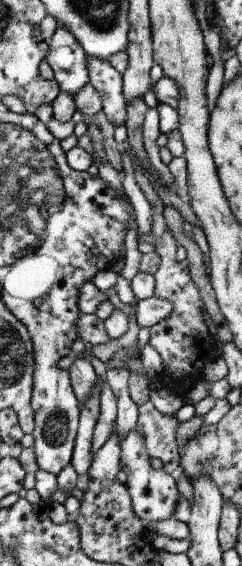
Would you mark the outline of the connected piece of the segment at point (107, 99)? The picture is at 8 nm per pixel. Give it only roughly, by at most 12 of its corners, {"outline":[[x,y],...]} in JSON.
{"outline":[[88,58],[89,83],[114,127],[128,120],[124,78],[109,61]]}

